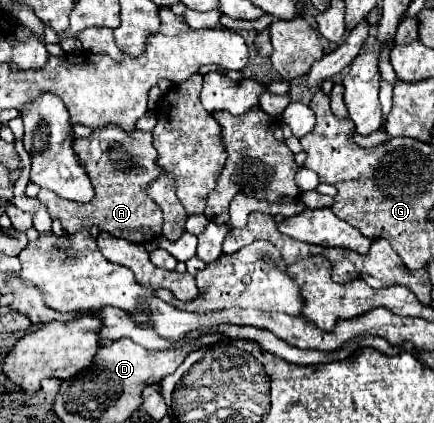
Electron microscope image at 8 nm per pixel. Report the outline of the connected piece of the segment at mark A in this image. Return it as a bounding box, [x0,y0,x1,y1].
[37,125,163,243]

